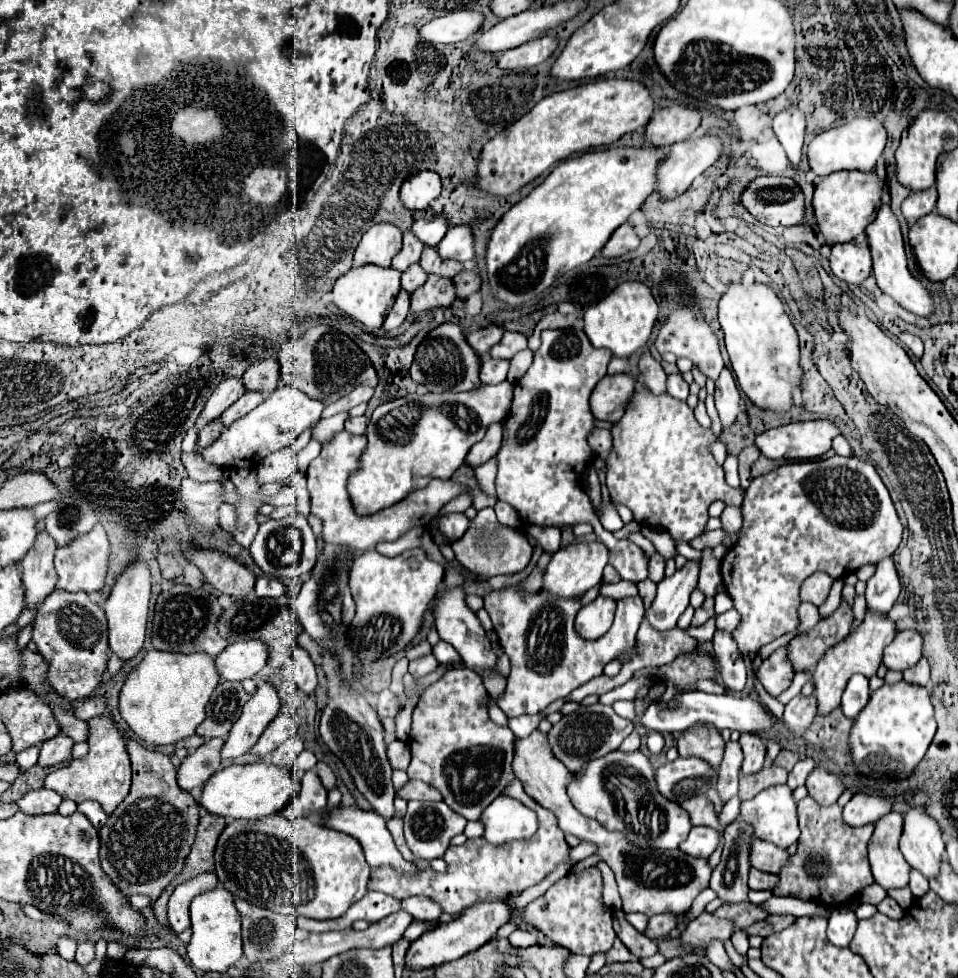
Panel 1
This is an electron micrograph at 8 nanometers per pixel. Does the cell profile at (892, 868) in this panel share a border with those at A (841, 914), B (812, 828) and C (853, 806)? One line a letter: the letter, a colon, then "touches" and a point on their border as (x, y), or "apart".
A: apart
B: touches (868, 857)
C: touches (881, 816)

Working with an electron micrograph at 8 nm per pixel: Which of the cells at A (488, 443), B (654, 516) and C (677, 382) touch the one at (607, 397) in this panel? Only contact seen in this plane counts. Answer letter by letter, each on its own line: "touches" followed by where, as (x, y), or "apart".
A: apart
B: touches (625, 408)
C: apart

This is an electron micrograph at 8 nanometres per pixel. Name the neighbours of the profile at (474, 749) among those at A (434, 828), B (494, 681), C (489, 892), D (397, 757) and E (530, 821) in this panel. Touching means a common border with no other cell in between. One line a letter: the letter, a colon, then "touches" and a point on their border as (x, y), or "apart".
A: touches (454, 811)
B: touches (485, 687)
C: touches (506, 785)
D: touches (411, 754)
E: touches (487, 806)

